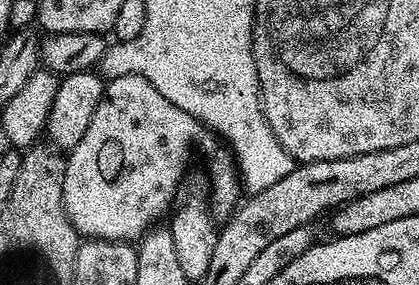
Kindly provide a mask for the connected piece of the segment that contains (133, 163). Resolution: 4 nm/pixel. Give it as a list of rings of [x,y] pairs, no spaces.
[[[127,74],[111,79],[104,87],[98,108],[94,108],[90,128],[86,128],[82,140],[78,140],[64,164],[64,207],[77,235],[88,240],[129,244],[143,238],[159,223],[156,221],[164,213],[167,215],[173,209],[176,193],[180,190],[180,177],[184,174],[184,161],[191,156],[195,146],[208,161],[208,178],[212,181],[210,209],[217,219],[227,219],[237,209],[242,193],[240,172],[236,169],[231,149],[215,130],[208,129],[204,123],[190,116],[190,112],[182,112],[178,104],[170,104],[170,100],[166,100],[166,96],[162,96],[148,78]]]

